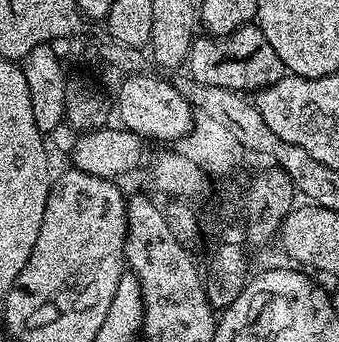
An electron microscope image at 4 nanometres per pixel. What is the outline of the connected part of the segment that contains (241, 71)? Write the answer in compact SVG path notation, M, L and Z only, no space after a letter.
M254 23L242 25L236 31L226 33L222 37L195 36L190 48L188 70L192 81L197 85L224 87L243 95L272 87L272 83L280 83L280 79L288 73L286 64L282 62L280 55L276 55L272 43L264 39L261 29Z

